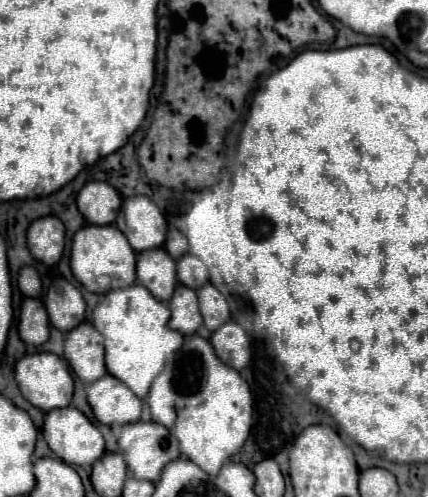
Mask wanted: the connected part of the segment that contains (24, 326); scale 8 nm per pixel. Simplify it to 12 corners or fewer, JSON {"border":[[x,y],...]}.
{"border":[[25,299],[19,337],[29,345],[49,339],[49,319],[39,299]]}

